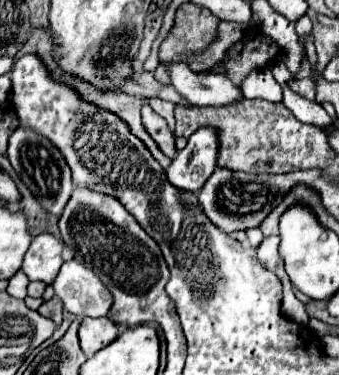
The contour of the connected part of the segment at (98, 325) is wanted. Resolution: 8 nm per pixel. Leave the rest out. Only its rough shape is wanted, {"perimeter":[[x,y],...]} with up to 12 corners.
{"perimeter":[[86,317],[78,335],[82,351],[92,357],[118,337],[108,317]]}

